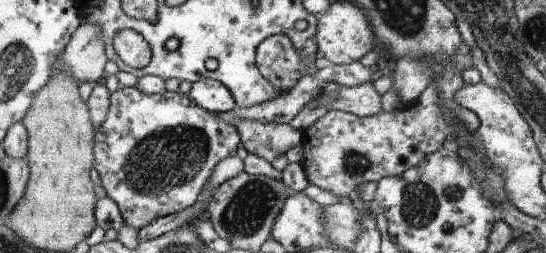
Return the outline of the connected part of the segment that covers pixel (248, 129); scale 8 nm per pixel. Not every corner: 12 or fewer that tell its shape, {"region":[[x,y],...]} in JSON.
{"region":[[245,120],[242,146],[273,163],[304,143],[291,124]]}

